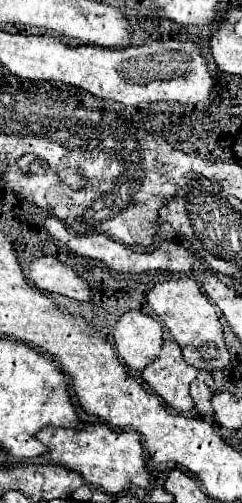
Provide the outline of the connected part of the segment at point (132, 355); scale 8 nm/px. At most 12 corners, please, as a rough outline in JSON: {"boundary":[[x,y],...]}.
{"boundary":[[140,310],[122,314],[112,336],[136,372],[160,354],[162,324]]}

